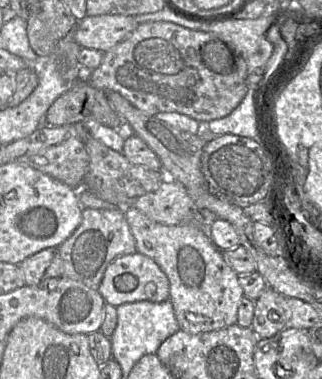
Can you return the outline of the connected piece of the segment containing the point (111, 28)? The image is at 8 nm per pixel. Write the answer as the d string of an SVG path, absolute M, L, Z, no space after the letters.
M85 16L75 27L74 40L81 48L105 53L126 39L138 25L134 16Z

